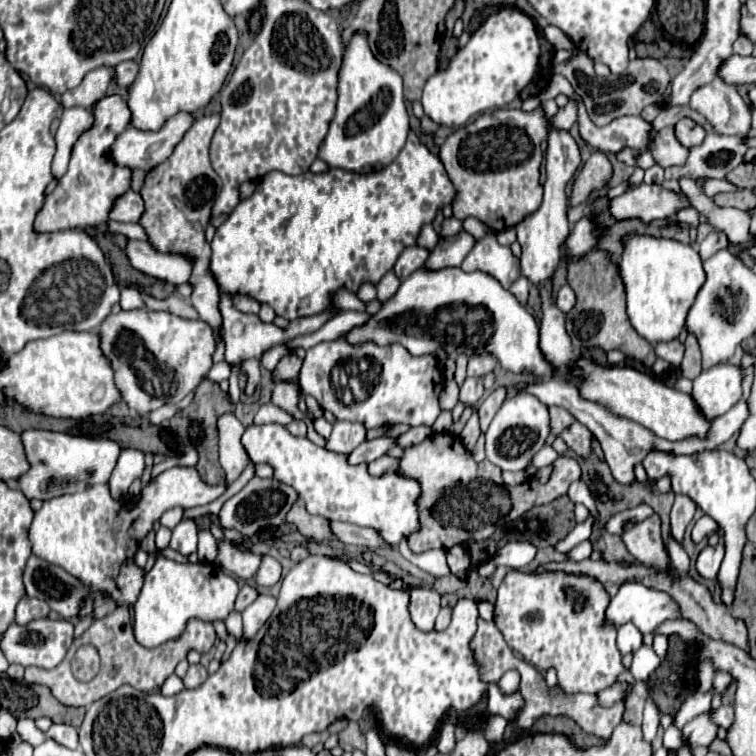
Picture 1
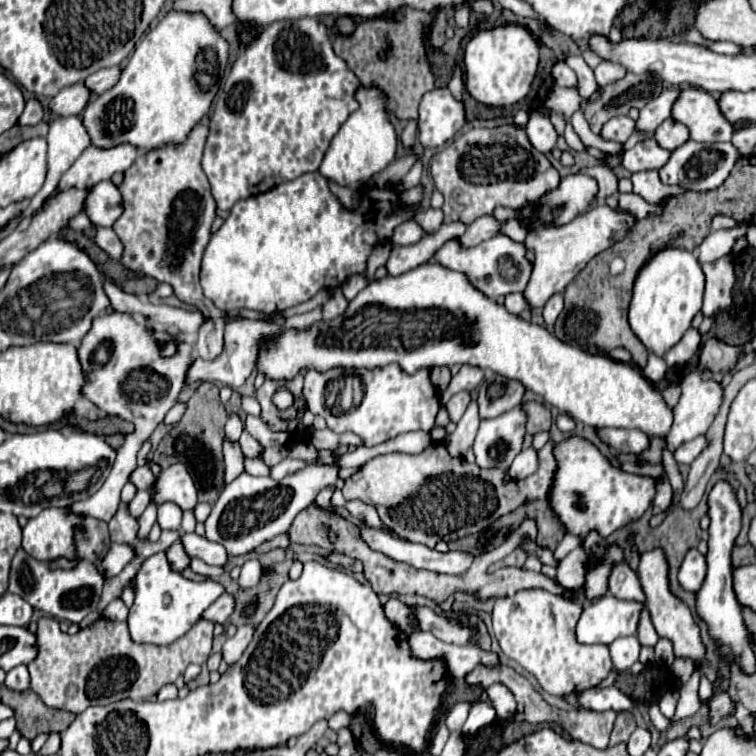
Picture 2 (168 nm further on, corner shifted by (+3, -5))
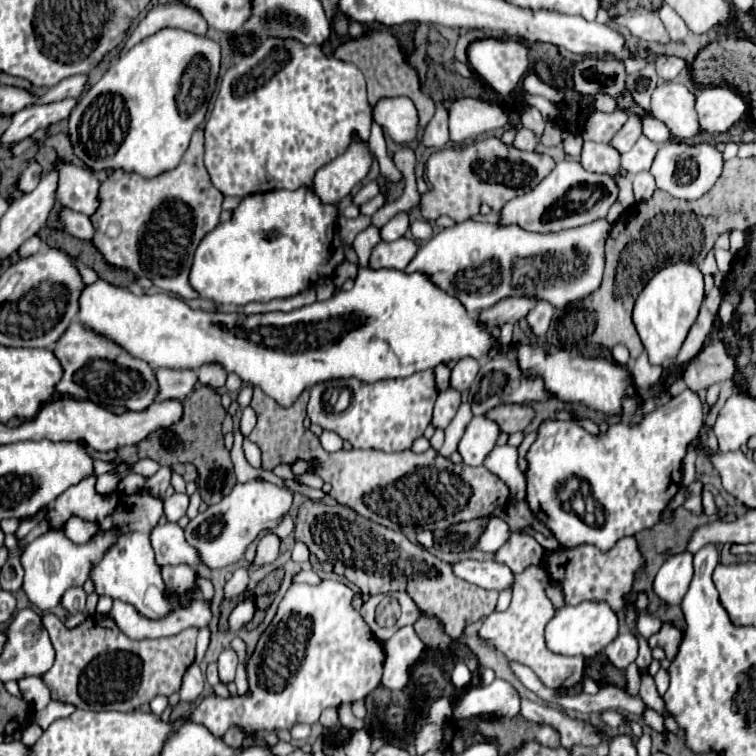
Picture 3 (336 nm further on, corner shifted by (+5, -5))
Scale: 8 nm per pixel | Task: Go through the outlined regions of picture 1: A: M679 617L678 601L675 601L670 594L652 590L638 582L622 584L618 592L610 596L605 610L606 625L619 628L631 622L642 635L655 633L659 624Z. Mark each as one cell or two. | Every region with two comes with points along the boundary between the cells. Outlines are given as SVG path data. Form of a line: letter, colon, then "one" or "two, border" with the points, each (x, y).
A: one

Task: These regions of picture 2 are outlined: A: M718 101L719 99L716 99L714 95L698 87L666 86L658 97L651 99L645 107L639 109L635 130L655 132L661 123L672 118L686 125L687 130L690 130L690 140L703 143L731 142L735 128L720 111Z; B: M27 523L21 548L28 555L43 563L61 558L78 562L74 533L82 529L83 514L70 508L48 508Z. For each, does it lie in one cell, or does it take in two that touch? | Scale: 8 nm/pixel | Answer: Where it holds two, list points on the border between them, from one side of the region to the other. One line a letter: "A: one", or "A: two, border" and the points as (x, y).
A: two, border (681, 87), (678, 96), (673, 102), (670, 111), (671, 117)
B: one

